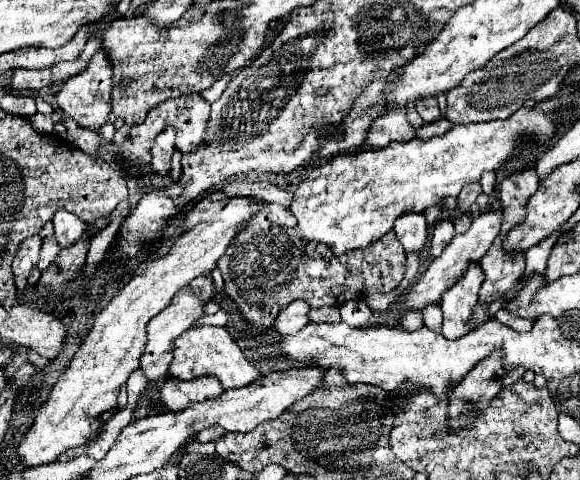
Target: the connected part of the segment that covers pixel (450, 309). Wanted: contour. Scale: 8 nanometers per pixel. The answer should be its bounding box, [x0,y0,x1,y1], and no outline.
[441,263,483,339]

